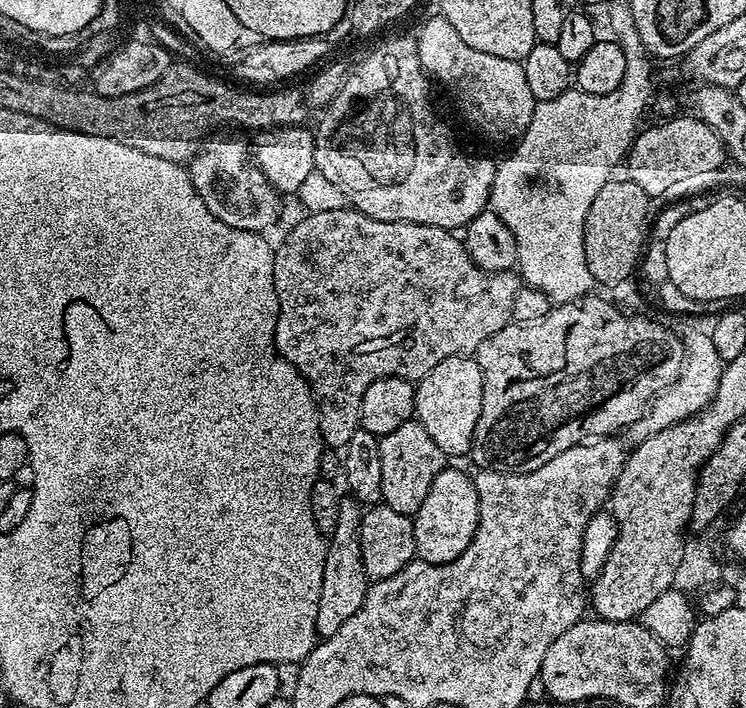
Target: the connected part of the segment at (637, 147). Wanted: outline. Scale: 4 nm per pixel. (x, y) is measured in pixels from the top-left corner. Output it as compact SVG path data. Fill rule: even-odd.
M695 114L675 116L668 118L673 120L668 120L665 124L637 131L632 147L628 150L627 179L642 186L649 198L658 198L671 185L685 182L686 178L697 176L697 173L718 169L726 161L724 143L713 128L706 126L706 122L702 122Z

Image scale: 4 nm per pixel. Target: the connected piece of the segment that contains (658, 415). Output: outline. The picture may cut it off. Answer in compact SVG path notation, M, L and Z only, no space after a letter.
M707 331L696 332L692 337L687 337L686 367L679 378L653 400L648 407L648 413L635 424L634 432L637 432L637 437L643 438L667 428L675 428L677 424L699 416L711 405L716 391L720 389L720 376L724 372L724 365L725 361L720 359L718 350L714 350L714 342Z

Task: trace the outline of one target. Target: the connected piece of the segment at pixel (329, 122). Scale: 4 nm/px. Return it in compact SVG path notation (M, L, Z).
M410 35L384 40L369 56L349 71L342 90L323 109L320 125L314 128L315 171L326 174L356 211L375 220L414 222L449 230L463 229L489 207L497 161L484 156L467 156L452 132L436 117L432 105L433 81L424 71L416 41Z

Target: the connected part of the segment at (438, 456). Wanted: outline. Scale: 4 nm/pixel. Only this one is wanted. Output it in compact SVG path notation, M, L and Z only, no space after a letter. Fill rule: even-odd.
M407 420L398 430L390 430L390 434L379 437L380 453L382 454L382 494L381 501L390 510L398 510L398 514L413 517L426 499L434 478L438 478L440 471L446 466L446 458L442 450L430 434L422 427L419 420Z

